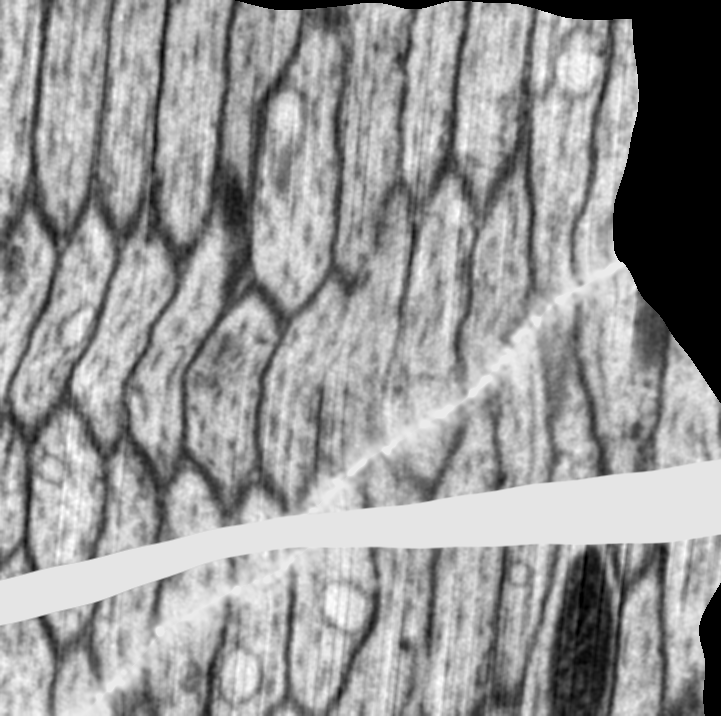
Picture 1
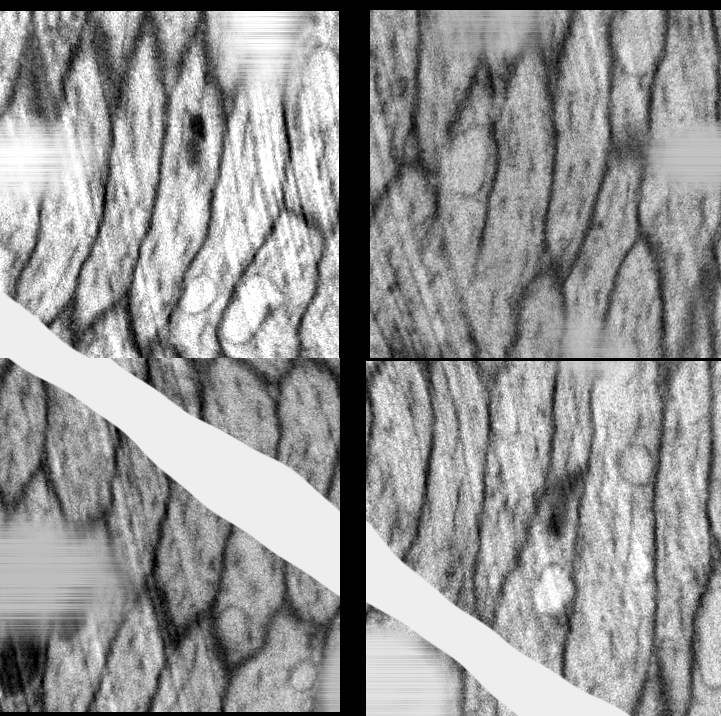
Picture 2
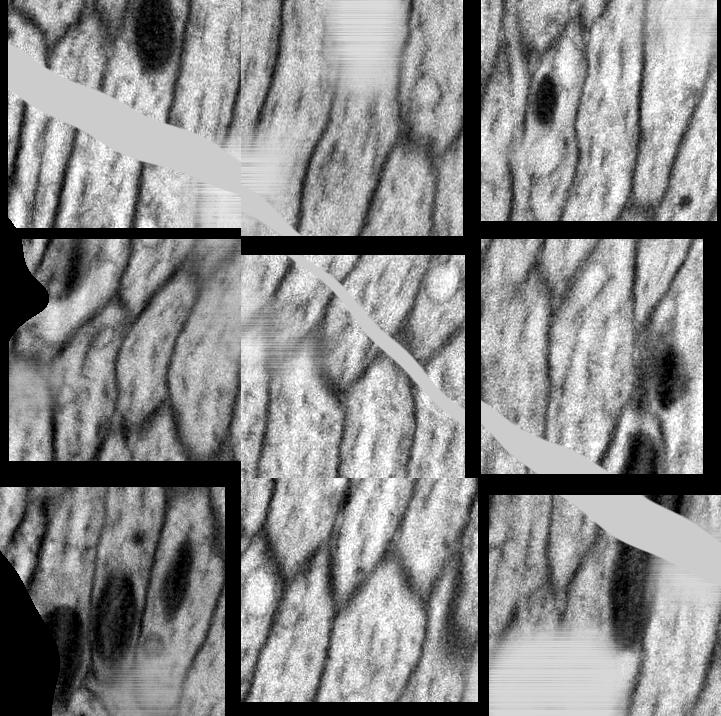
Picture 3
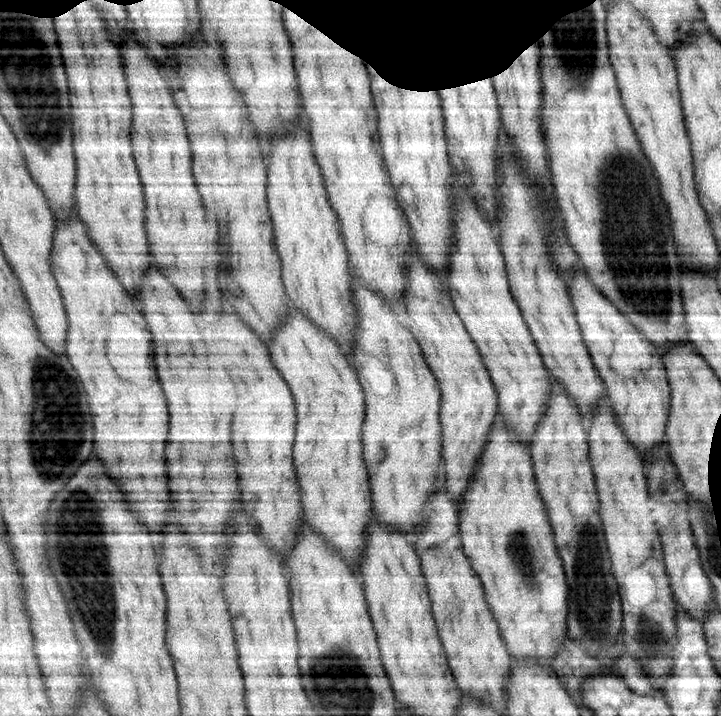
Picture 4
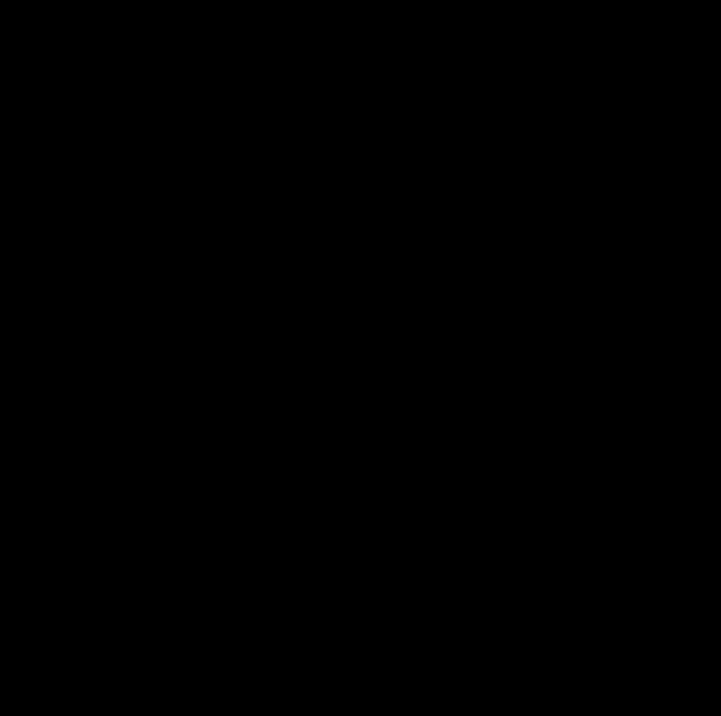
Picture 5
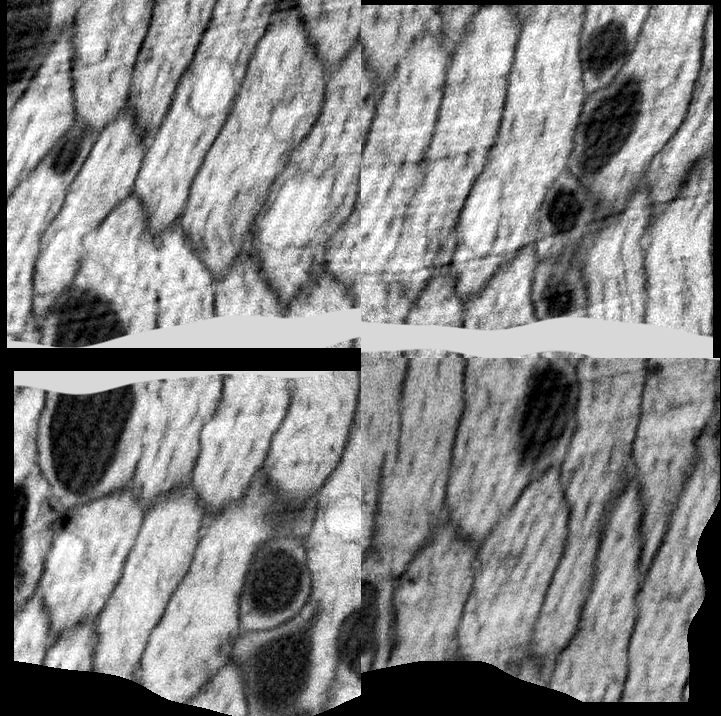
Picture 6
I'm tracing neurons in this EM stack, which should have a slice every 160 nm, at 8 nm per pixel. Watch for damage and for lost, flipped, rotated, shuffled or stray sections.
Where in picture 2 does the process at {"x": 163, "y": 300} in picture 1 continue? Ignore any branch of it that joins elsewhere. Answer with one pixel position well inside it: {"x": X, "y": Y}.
{"x": 190, "y": 158}

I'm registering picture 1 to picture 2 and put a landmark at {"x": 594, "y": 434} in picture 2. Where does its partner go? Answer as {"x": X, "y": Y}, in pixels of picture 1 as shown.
{"x": 547, "y": 456}

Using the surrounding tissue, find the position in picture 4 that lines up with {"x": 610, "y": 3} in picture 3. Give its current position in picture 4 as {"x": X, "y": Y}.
{"x": 109, "y": 79}

